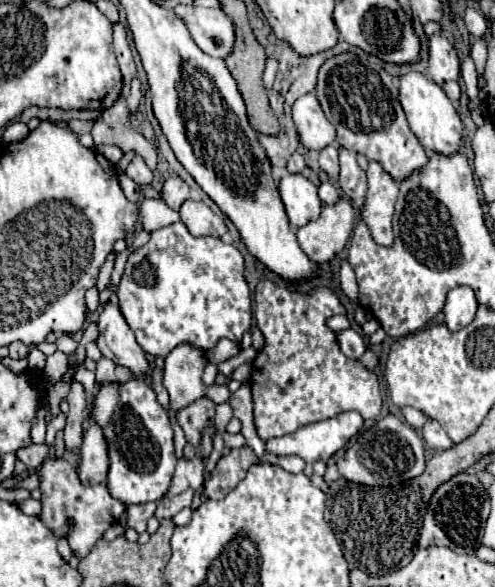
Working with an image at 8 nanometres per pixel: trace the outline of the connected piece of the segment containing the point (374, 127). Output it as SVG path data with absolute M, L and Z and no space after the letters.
M348 51L324 61L318 71L316 95L324 115L336 127L334 145L348 147L354 153L364 153L370 161L378 161L396 181L402 181L412 171L424 167L424 163L428 163L428 155L408 127L396 87L398 77L388 75L378 57Z

